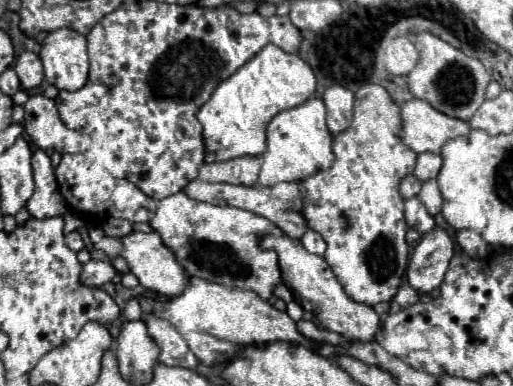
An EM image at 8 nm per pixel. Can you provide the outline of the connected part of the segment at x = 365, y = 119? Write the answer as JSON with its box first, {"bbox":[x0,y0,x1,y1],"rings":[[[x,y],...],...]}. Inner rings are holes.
{"bbox":[300,83,416,305],"rings":[[[374,83],[362,85],[362,87],[356,91],[356,99],[354,99],[354,119],[352,119],[350,127],[344,129],[342,133],[338,133],[338,135],[334,137],[332,151],[334,151],[334,155],[336,155],[336,161],[332,163],[330,169],[318,171],[318,173],[310,175],[308,179],[304,179],[304,181],[300,183],[300,191],[302,191],[302,195],[304,195],[304,211],[302,211],[302,215],[304,215],[306,223],[308,223],[308,227],[314,229],[314,231],[318,231],[318,233],[324,237],[324,241],[328,243],[328,249],[326,249],[326,253],[324,253],[326,263],[328,263],[328,265],[332,267],[332,271],[336,273],[336,279],[340,281],[340,285],[344,287],[344,291],[346,291],[354,301],[364,303],[364,305],[376,305],[376,303],[382,303],[382,301],[392,301],[392,297],[396,295],[398,285],[400,285],[400,281],[402,281],[402,275],[404,275],[404,271],[406,271],[406,265],[408,265],[408,243],[406,243],[406,239],[404,239],[408,225],[406,225],[406,221],[404,221],[404,199],[402,199],[398,187],[400,187],[400,181],[414,171],[414,167],[416,167],[416,153],[402,143],[400,131],[402,131],[400,107],[390,99],[388,91],[386,91],[384,87],[380,87],[380,85],[374,85]]]}

